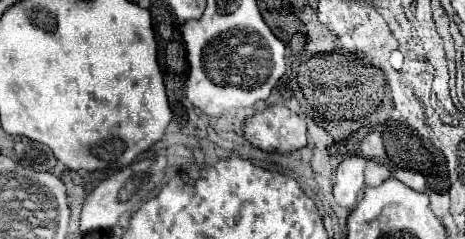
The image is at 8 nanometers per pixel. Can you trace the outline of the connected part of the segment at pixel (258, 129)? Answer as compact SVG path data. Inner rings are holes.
M268 106L244 120L244 138L266 152L292 152L306 146L306 122L284 106Z

